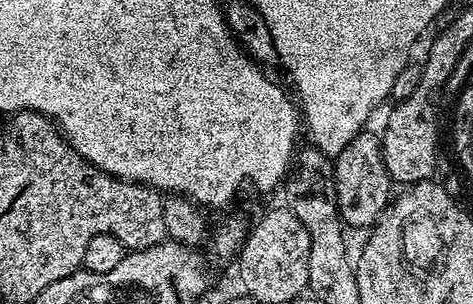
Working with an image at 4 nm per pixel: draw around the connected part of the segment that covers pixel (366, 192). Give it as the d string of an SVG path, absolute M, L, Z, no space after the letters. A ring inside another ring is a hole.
M360 132L345 144L341 153L334 155L334 202L339 215L348 227L370 228L379 221L391 204L393 181L382 160L382 148L378 133Z

